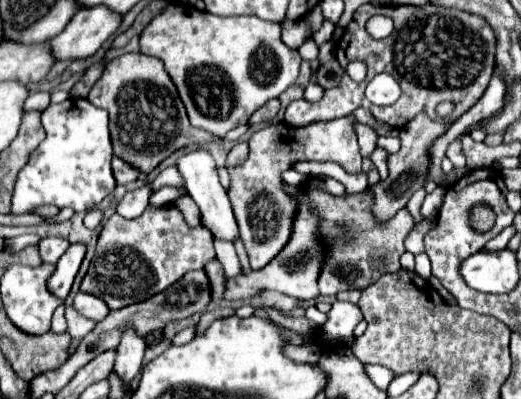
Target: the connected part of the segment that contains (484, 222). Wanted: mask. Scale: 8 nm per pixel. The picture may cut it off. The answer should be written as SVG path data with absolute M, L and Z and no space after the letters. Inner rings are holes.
M473 208L473 216L469 216L469 224L473 224L475 232L489 232L493 228L493 210L491 208Z

